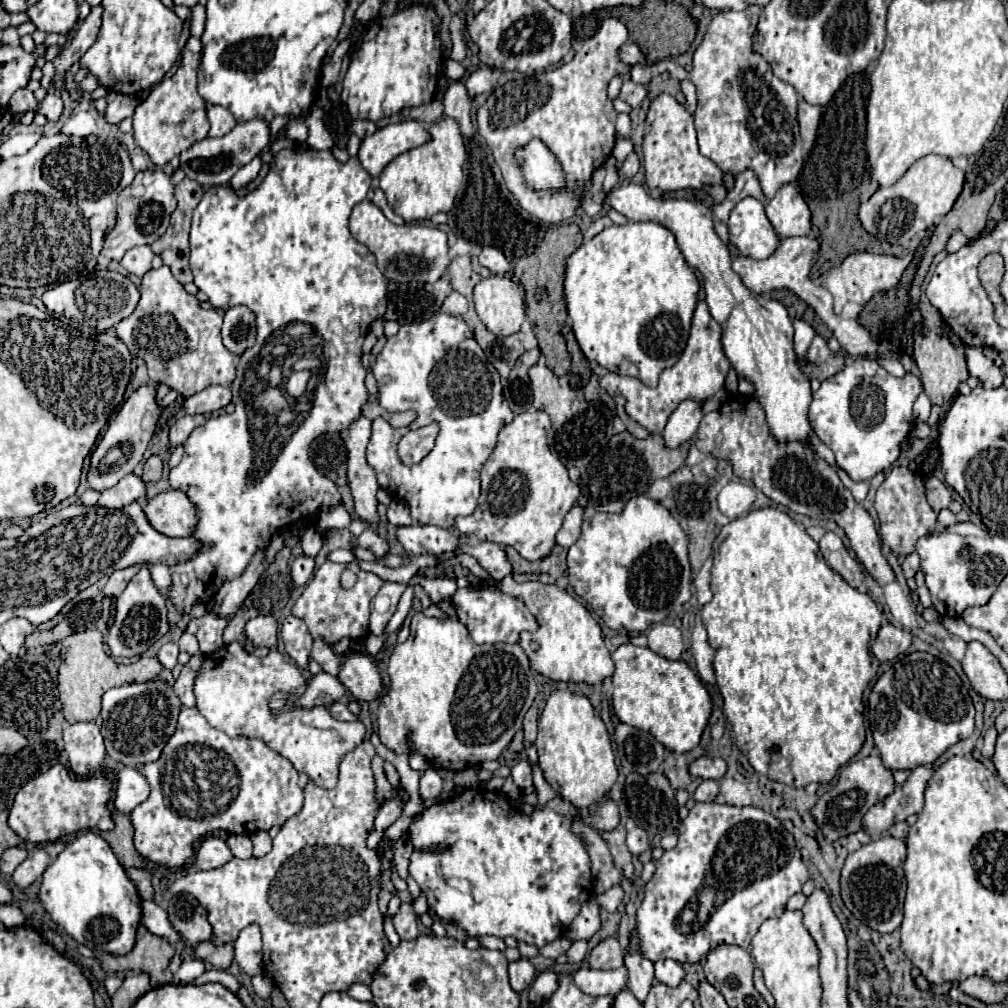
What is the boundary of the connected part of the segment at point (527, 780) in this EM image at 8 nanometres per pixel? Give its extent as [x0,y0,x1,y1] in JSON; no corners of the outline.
[512,760,532,790]

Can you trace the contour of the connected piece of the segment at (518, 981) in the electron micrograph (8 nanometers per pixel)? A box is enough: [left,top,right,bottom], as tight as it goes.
[508,958,536,992]

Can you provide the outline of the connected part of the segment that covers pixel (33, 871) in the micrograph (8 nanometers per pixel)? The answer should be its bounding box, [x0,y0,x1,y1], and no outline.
[12,848,50,888]

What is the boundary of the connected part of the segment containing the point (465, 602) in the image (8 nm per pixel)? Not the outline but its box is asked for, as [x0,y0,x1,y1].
[452,586,536,644]

